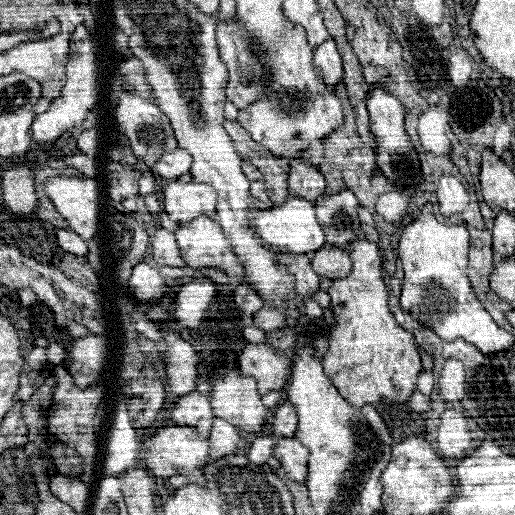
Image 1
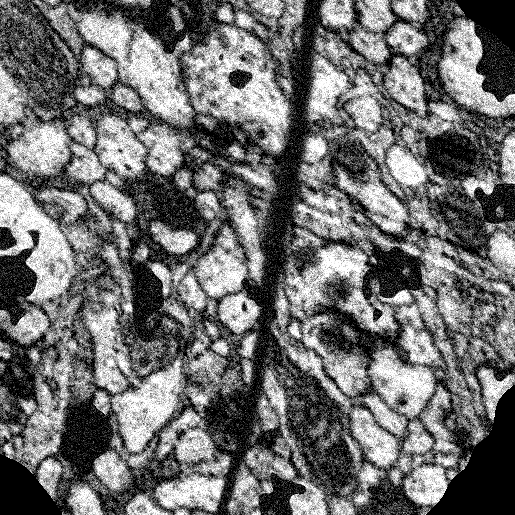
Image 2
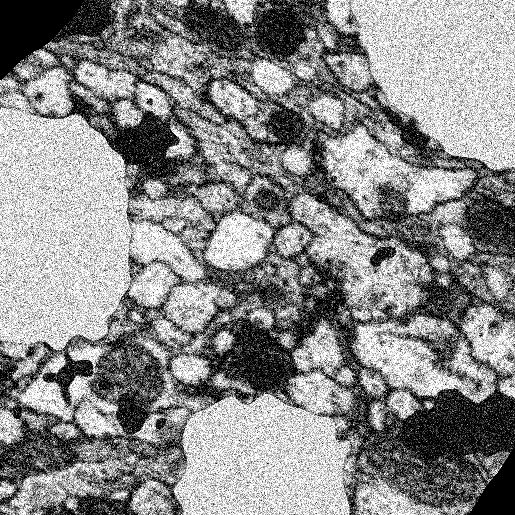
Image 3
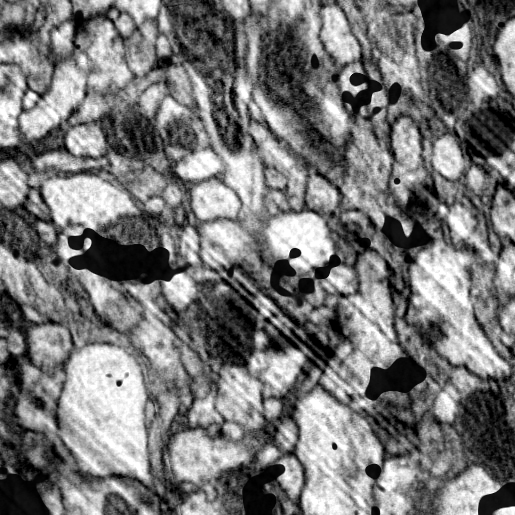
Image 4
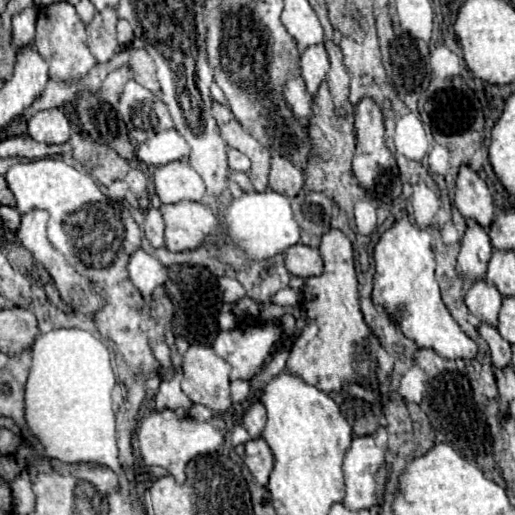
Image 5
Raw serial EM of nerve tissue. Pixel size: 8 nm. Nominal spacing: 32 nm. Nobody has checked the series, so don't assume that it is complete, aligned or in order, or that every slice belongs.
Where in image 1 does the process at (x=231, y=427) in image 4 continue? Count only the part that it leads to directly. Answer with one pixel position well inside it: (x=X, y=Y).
(x=225, y=438)

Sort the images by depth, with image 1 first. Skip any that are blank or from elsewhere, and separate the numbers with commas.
1, 2, 3, 4, 5

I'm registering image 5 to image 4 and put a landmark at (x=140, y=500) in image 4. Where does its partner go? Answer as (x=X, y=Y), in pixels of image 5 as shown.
(x=109, y=484)

